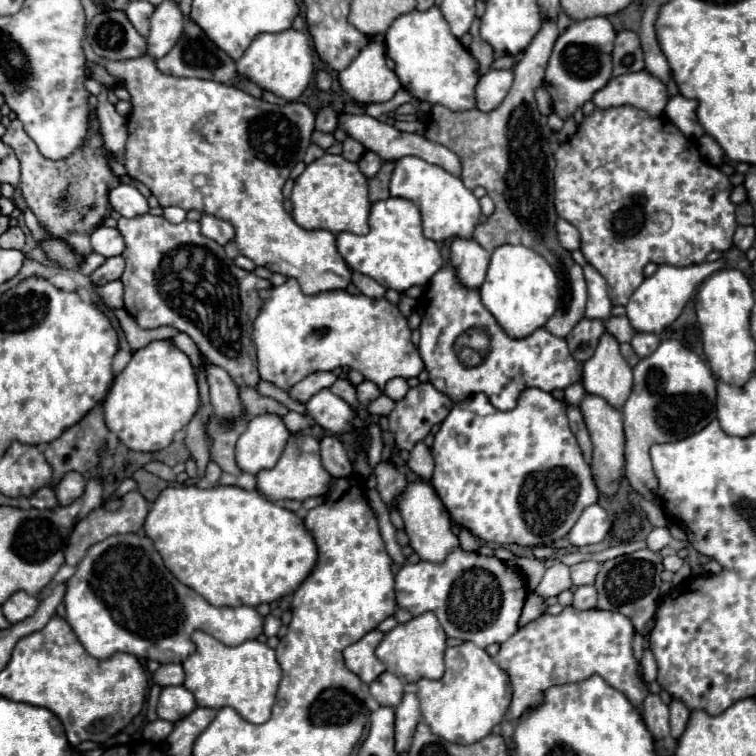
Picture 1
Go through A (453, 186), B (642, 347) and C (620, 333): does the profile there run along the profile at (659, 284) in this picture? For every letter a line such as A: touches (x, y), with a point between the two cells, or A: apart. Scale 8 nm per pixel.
A: apart
B: touches (649, 332)
C: touches (630, 323)

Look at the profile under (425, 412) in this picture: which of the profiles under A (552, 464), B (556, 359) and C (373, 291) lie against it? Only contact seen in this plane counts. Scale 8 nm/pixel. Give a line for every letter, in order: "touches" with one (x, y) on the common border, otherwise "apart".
A: touches (448, 413)
B: touches (441, 391)
C: apart

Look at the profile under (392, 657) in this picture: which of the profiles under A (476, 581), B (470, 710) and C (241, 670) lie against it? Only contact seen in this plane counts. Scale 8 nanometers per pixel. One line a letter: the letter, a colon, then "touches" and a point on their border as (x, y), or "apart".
A: touches (437, 619)
B: touches (443, 672)
C: apart

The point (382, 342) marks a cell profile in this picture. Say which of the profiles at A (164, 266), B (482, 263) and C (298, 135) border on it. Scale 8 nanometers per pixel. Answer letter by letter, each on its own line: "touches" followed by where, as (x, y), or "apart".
A: touches (252, 330)
B: apart
C: touches (313, 293)

